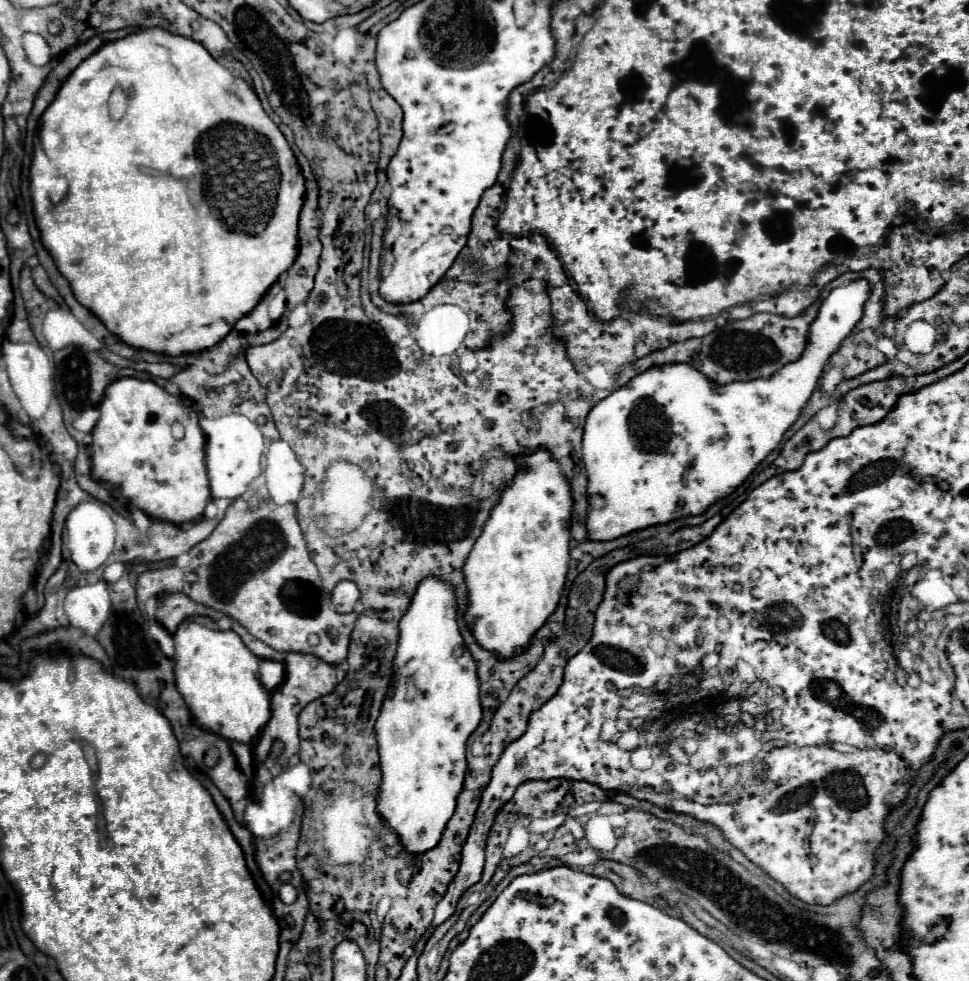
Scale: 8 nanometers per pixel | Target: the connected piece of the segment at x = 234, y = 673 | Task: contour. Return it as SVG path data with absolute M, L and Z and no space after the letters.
M203 616L185 620L173 634L173 640L175 640L173 660L175 660L177 690L183 696L195 724L205 732L219 734L227 742L253 746L253 742L257 742L257 734L261 734L261 730L265 728L265 722L269 722L269 706L271 706L269 692L263 688L257 676L259 658L247 650L247 646L233 630L217 630L217 624L211 618L203 618Z

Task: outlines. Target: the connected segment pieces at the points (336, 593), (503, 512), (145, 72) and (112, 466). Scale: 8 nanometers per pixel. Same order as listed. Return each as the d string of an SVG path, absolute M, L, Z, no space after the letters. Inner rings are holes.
M339 582L331 594L331 604L339 614L349 614L355 610L355 604L359 602L361 592L355 582Z
M537 450L529 456L519 456L517 462L525 464L527 470L519 472L513 484L503 492L499 504L491 510L483 534L475 542L463 566L465 584L469 590L465 622L473 630L477 644L485 646L485 650L493 650L493 654L501 654L501 658L509 658L509 654L517 654L517 650L527 650L531 646L531 638L559 604L570 560L573 500L569 492L569 482L559 472L559 464L545 450Z
M149 28L105 44L81 62L63 82L39 122L31 163L31 198L35 222L41 232L41 244L71 284L77 302L91 310L105 328L125 344L157 354L181 356L201 354L201 350L209 350L221 342L221 338L233 330L235 322L249 314L279 276L289 270L293 258L297 258L297 230L299 212L305 202L305 180L289 142L281 134L279 126L265 114L257 94L245 80L227 72L199 42L169 34L163 28ZM115 86L121 86L127 94L127 112L117 122L111 120L107 106ZM147 170L165 170L165 174L151 174Z
M121 378L113 382L101 400L99 406L101 418L93 428L91 436L91 462L93 462L93 480L107 482L119 488L121 496L135 508L143 510L147 516L165 520L171 524L195 522L203 516L205 506L211 500L207 466L205 466L205 436L199 428L199 414L189 412L181 396L173 396L167 390L159 388L151 380ZM181 422L185 428L185 438L175 440L171 436L171 426Z

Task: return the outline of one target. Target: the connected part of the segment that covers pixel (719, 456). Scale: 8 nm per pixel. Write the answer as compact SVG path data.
M855 280L847 286L835 288L823 300L819 316L811 324L809 344L803 356L781 368L769 380L757 378L751 382L717 386L689 364L653 366L593 406L583 432L583 462L589 480L587 538L607 542L649 526L667 524L685 516L699 516L711 504L729 496L765 460L765 456L777 448L787 428L797 420L819 382L827 358L861 320L867 298L867 280Z

